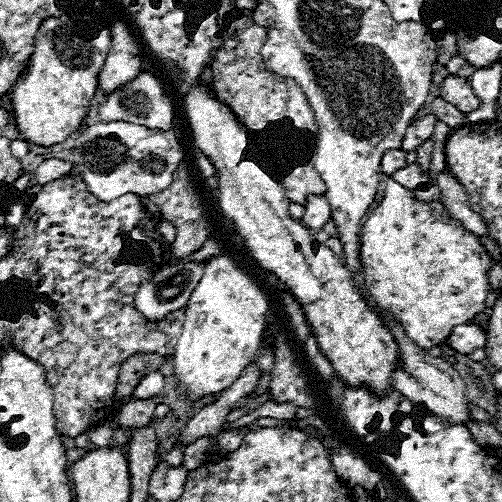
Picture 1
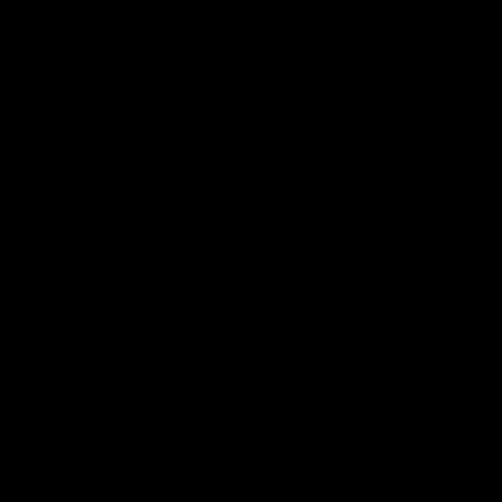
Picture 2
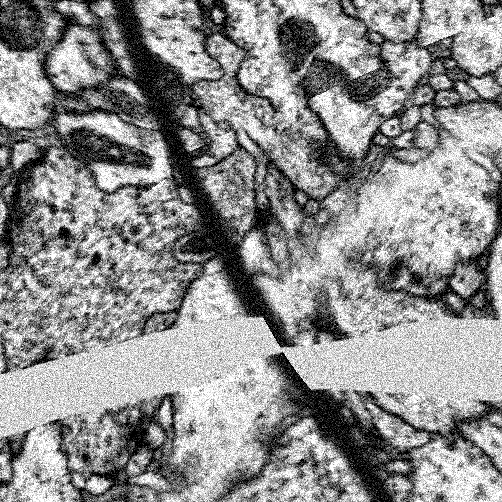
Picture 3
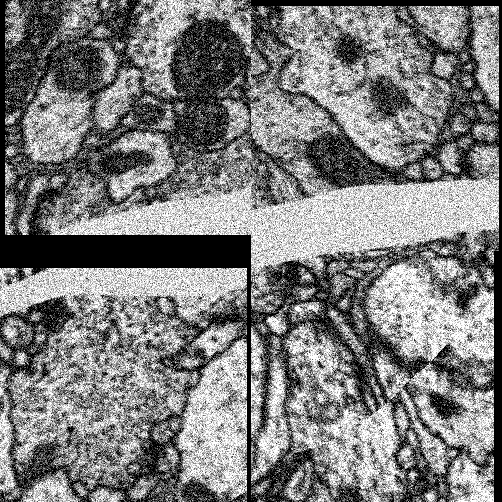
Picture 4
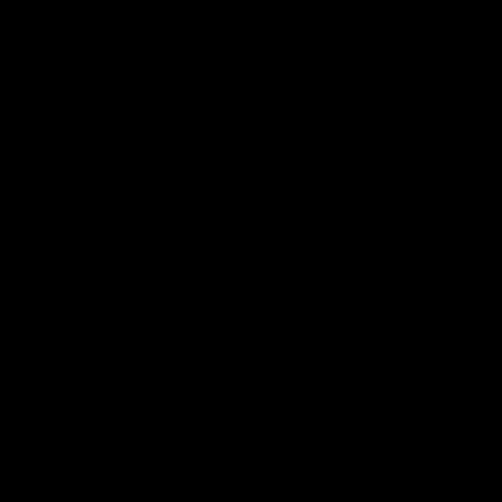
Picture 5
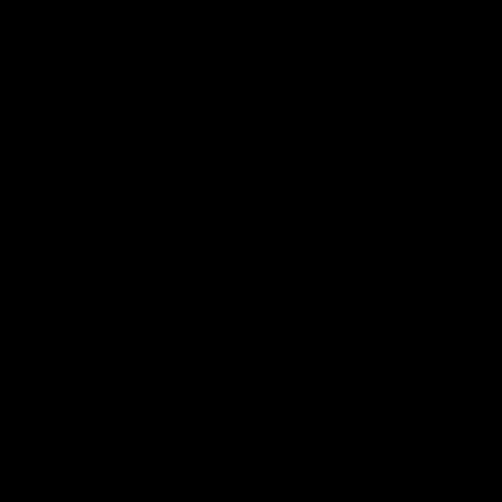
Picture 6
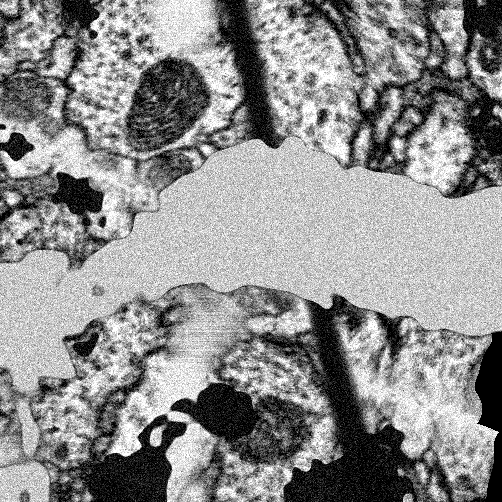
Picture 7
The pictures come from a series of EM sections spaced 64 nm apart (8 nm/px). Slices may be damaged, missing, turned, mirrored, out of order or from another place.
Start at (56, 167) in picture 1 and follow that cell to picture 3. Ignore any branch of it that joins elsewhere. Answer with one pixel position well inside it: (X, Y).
(24, 154)

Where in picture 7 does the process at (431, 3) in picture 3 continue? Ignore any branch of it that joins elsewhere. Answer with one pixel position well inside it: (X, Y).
(439, 154)

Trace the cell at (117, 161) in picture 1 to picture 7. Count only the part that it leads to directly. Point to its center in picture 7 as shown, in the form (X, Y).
(107, 211)

